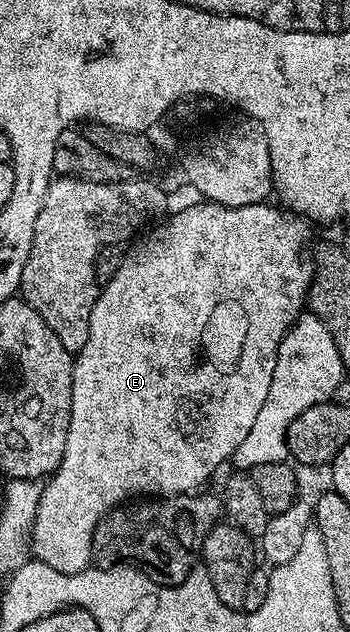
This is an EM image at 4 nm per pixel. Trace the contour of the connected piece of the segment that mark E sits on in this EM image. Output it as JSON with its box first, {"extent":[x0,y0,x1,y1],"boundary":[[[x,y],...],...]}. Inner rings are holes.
{"extent":[31,200,313,573],"boundary":[[[205,200],[204,205],[188,205],[185,209],[180,209],[172,218],[169,216],[163,223],[157,224],[157,229],[149,228],[144,238],[129,251],[125,257],[119,258],[114,275],[109,281],[103,282],[102,288],[96,294],[96,302],[90,311],[90,335],[86,339],[86,347],[82,347],[79,353],[75,354],[72,363],[72,410],[70,411],[70,427],[66,435],[66,451],[62,463],[56,468],[56,472],[47,478],[44,490],[42,491],[42,499],[38,503],[38,511],[36,518],[32,524],[32,544],[31,552],[34,554],[35,560],[47,561],[49,563],[62,563],[62,568],[66,573],[81,573],[83,569],[92,565],[92,533],[96,529],[96,524],[100,522],[100,518],[104,516],[109,509],[115,509],[121,503],[127,502],[132,492],[144,493],[140,495],[159,495],[164,499],[171,499],[177,495],[188,495],[196,489],[223,461],[227,462],[231,458],[232,452],[238,447],[238,443],[242,443],[242,439],[246,439],[246,435],[250,435],[250,427],[254,427],[254,419],[258,416],[258,411],[262,411],[262,403],[266,403],[266,391],[270,391],[270,379],[274,379],[274,363],[276,362],[276,352],[282,343],[282,339],[288,333],[288,328],[296,322],[296,318],[300,316],[306,305],[308,289],[312,286],[312,270],[313,266],[304,262],[304,257],[300,252],[304,249],[304,240],[308,237],[309,222],[283,207],[275,209],[272,203],[261,203],[258,205],[243,205],[242,207],[226,207],[225,205],[216,205],[213,201]]]}

